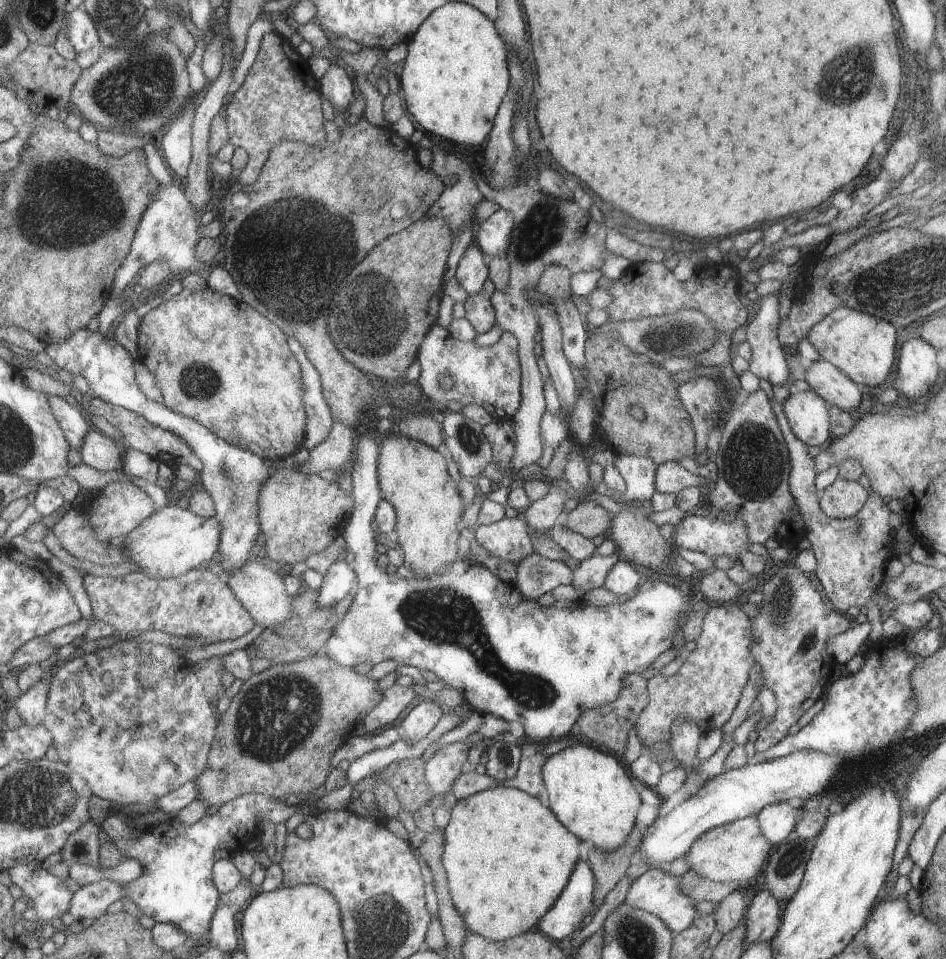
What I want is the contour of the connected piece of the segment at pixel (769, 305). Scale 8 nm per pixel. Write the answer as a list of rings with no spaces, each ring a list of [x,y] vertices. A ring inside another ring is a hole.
[[[777,294],[759,298],[759,308],[755,316],[751,316],[749,324],[745,326],[745,342],[751,348],[751,358],[749,358],[749,372],[753,372],[759,380],[767,380],[771,386],[787,386],[789,384],[789,368],[785,362],[785,352],[783,346],[779,344],[777,338],[777,328],[779,328],[781,318],[777,316]]]

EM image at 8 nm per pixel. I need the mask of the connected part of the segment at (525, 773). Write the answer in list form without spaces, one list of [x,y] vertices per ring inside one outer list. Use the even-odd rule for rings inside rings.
[[[533,744],[533,746],[525,746],[523,748],[523,762],[521,762],[521,768],[517,772],[517,776],[513,780],[507,780],[507,782],[499,782],[497,778],[491,778],[491,776],[481,776],[477,772],[467,772],[467,774],[461,774],[453,786],[453,796],[457,802],[461,800],[467,800],[475,794],[481,794],[485,790],[493,790],[493,788],[499,788],[499,786],[505,786],[505,788],[517,788],[517,790],[523,790],[523,792],[529,792],[533,796],[537,796],[539,792],[543,792],[541,788],[545,786],[545,776],[543,776],[543,768],[547,764],[549,758],[543,756],[541,752],[541,744]]]

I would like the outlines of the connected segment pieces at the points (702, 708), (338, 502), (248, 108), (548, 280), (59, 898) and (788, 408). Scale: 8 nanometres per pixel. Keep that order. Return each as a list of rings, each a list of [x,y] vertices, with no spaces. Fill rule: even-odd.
[[[723,602],[711,606],[705,618],[703,634],[697,640],[697,648],[689,654],[681,670],[671,678],[663,674],[649,678],[651,704],[641,714],[637,724],[639,738],[643,738],[645,746],[651,748],[655,744],[671,742],[677,716],[697,720],[705,734],[711,730],[723,730],[723,724],[733,714],[733,708],[737,706],[749,680],[751,668],[755,666],[755,660],[749,652],[751,642],[751,618],[739,610],[739,602]]]
[[[291,468],[275,470],[273,476],[263,484],[261,496],[259,496],[259,520],[263,524],[263,536],[265,536],[265,554],[267,560],[275,560],[277,564],[297,564],[307,562],[309,556],[327,550],[347,528],[355,512],[355,498],[349,496],[339,484],[331,484],[323,480],[321,476],[295,472]]]
[[[287,32],[265,36],[249,76],[227,106],[231,144],[245,148],[249,154],[247,168],[237,174],[245,186],[255,184],[259,176],[263,176],[263,168],[267,166],[267,160],[271,160],[271,152],[281,142],[305,142],[309,146],[321,146],[325,142],[323,102],[317,82],[319,80],[315,80],[309,60],[301,60],[297,56]]]
[[[551,266],[539,284],[539,294],[547,294],[555,300],[555,308],[559,312],[559,320],[563,326],[563,348],[577,372],[587,368],[587,322],[585,316],[579,314],[577,306],[571,298],[571,276],[573,272],[563,266]]]
[[[17,864],[9,870],[9,876],[11,882],[29,896],[29,904],[35,910],[37,920],[53,924],[53,920],[61,920],[67,912],[71,912],[75,894],[67,890],[67,884],[61,878],[49,874],[43,866]]]
[[[795,386],[789,388],[789,396],[783,402],[783,414],[791,426],[791,432],[809,448],[823,446],[831,418],[827,418],[827,406],[811,392],[801,392]]]

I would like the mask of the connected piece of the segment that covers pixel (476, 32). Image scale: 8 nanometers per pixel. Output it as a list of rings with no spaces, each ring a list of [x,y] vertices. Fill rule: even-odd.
[[[453,2],[443,8],[437,8],[419,32],[407,44],[407,58],[401,76],[401,92],[407,102],[407,110],[411,118],[425,130],[445,140],[463,146],[485,146],[495,130],[495,122],[503,100],[511,92],[513,76],[511,76],[511,58],[509,46],[503,40],[497,24],[485,16],[473,4]]]

